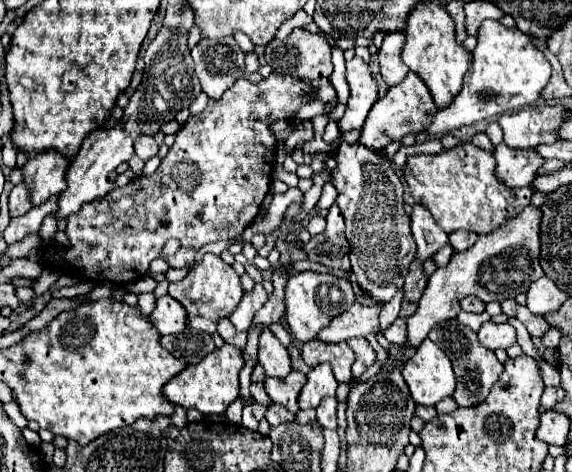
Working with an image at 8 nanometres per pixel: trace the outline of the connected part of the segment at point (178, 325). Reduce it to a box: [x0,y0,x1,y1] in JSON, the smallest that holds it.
[149,295,185,335]

